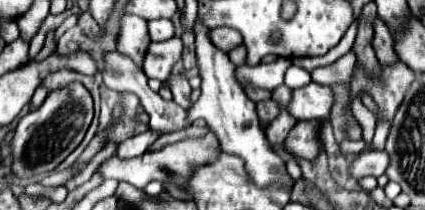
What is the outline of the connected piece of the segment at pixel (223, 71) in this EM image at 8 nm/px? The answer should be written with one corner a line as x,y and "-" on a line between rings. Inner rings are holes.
196,17
194,35
196,35
196,59
198,59
198,69
200,69
200,77
202,77
202,95
188,111
188,119
196,121
198,117
202,117
208,123
208,127
214,131
214,135
218,137
220,147
226,153
238,155
246,161
246,171
248,171
250,179
254,181
254,185
264,189
272,181
278,181
292,189
294,181
286,173
284,161
272,151
272,147
266,141
264,131
260,131
262,127
260,127
260,119
256,115
256,103
246,97
244,89
240,87
240,83
236,79
234,63
228,59
228,53
220,51
210,41
208,31
210,29
204,27
204,23
200,23
200,17

